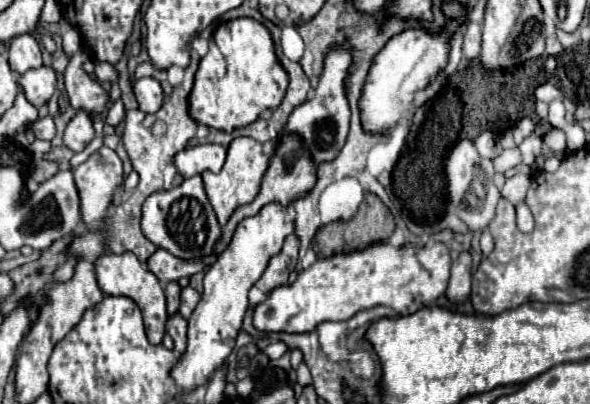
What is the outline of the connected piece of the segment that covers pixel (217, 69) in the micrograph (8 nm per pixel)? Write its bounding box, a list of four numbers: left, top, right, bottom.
[189,17,289,131]

